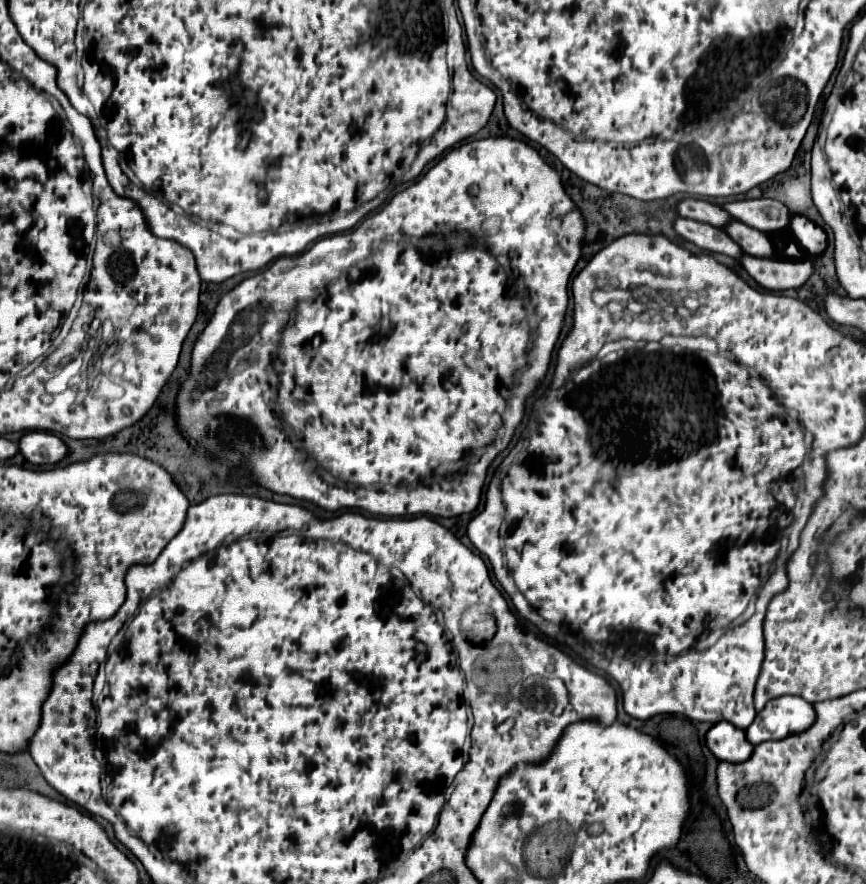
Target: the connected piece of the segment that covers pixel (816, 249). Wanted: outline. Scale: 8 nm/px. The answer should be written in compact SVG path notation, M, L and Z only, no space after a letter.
M794 215L792 217L792 223L790 223L796 239L802 243L802 247L812 255L812 257L818 257L824 249L826 249L826 233L822 227L818 227L816 223L808 221L806 217L800 217L800 215Z

